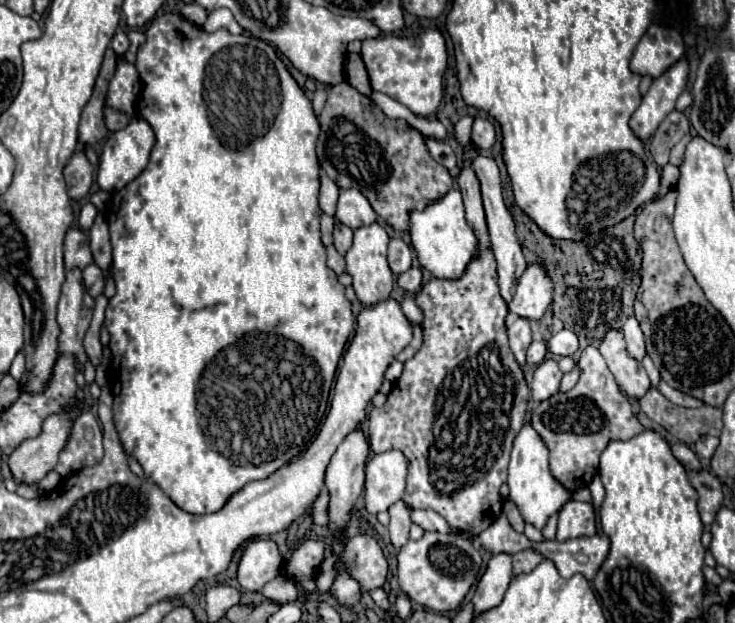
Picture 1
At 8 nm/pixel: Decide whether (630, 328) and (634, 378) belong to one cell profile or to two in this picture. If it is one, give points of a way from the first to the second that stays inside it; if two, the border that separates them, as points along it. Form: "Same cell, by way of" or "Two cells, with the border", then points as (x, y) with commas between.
Two cells, with the border (621, 330), (623, 332), (627, 344), (628, 352), (632, 355), (632, 358), (636, 358), (636, 360), (641, 361)

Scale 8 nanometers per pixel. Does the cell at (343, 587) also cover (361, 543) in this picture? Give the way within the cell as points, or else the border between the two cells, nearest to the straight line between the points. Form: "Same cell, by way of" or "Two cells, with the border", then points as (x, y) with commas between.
Two cells, with the border (340, 557), (344, 561), (344, 564), (346, 565), (348, 572), (360, 583), (360, 586), (364, 590)

